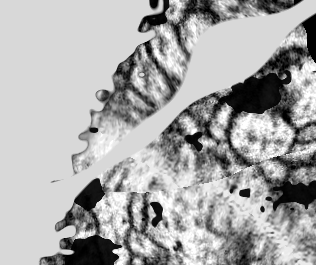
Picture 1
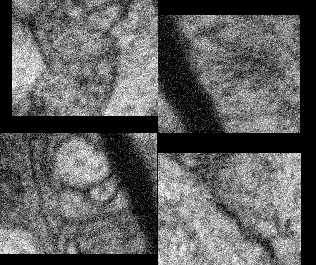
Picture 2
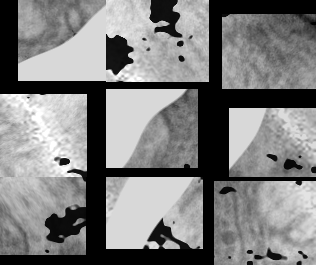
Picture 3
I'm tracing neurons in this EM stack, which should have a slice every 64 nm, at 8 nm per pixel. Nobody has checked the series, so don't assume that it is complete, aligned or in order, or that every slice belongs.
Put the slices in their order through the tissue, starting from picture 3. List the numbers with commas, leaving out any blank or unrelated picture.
3, 2, 1

